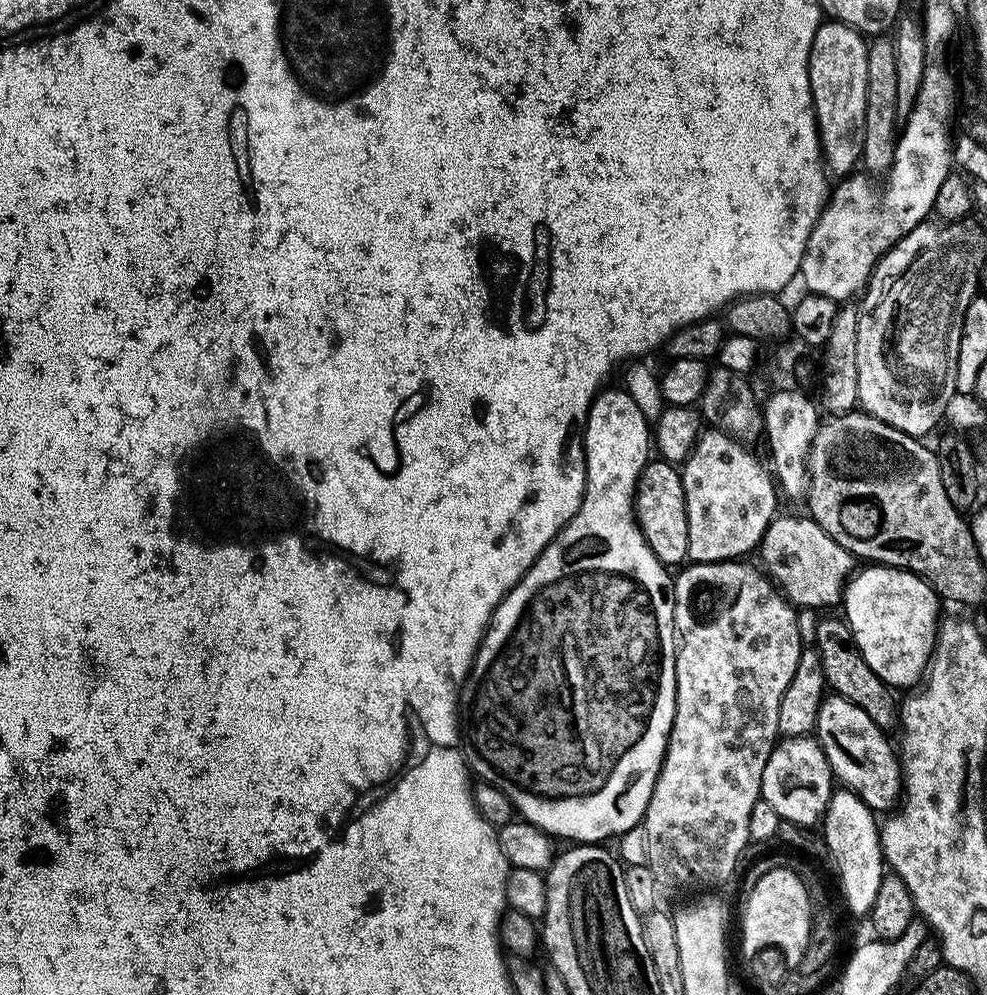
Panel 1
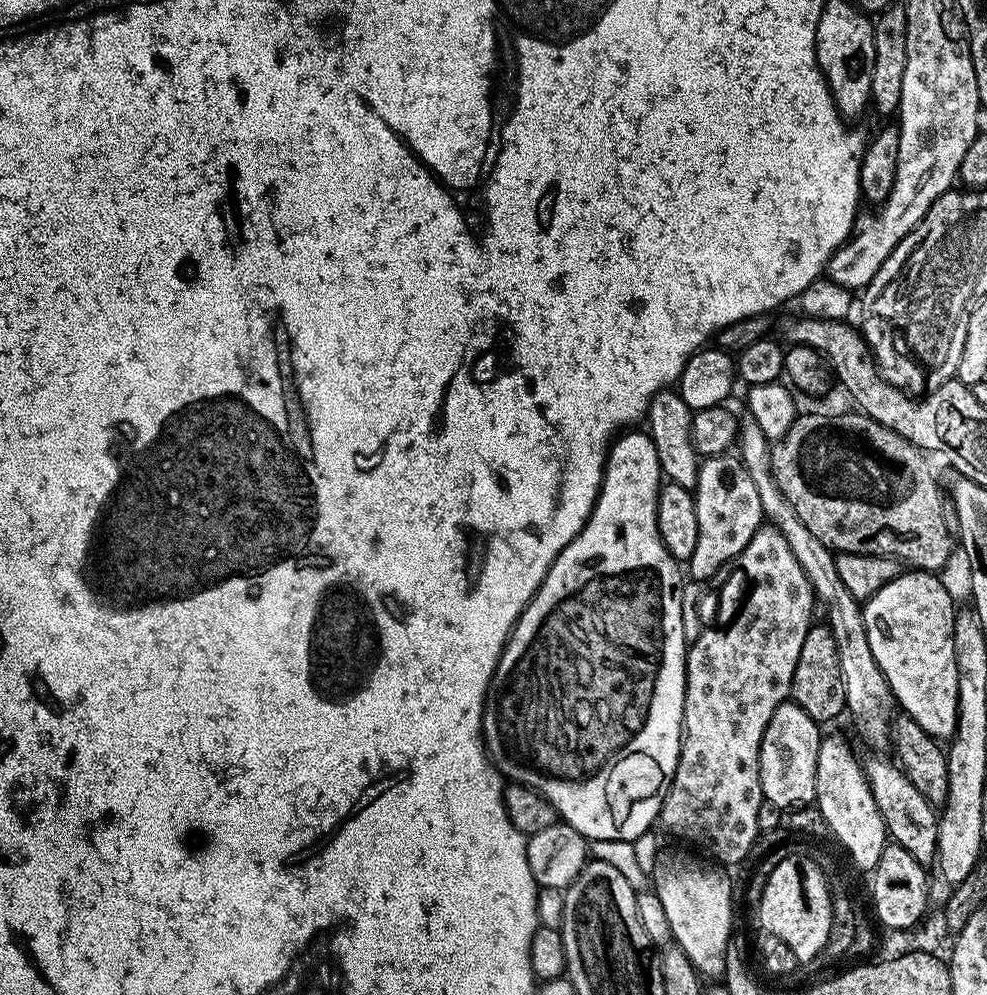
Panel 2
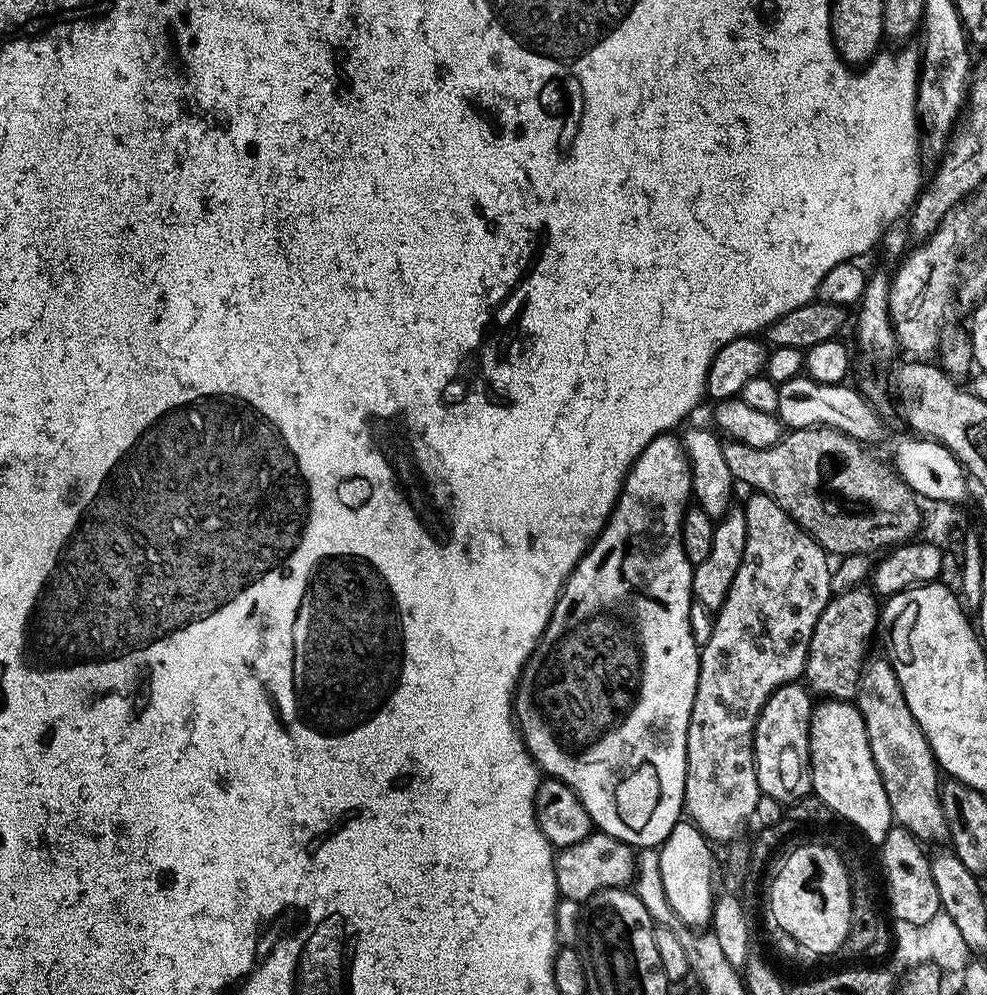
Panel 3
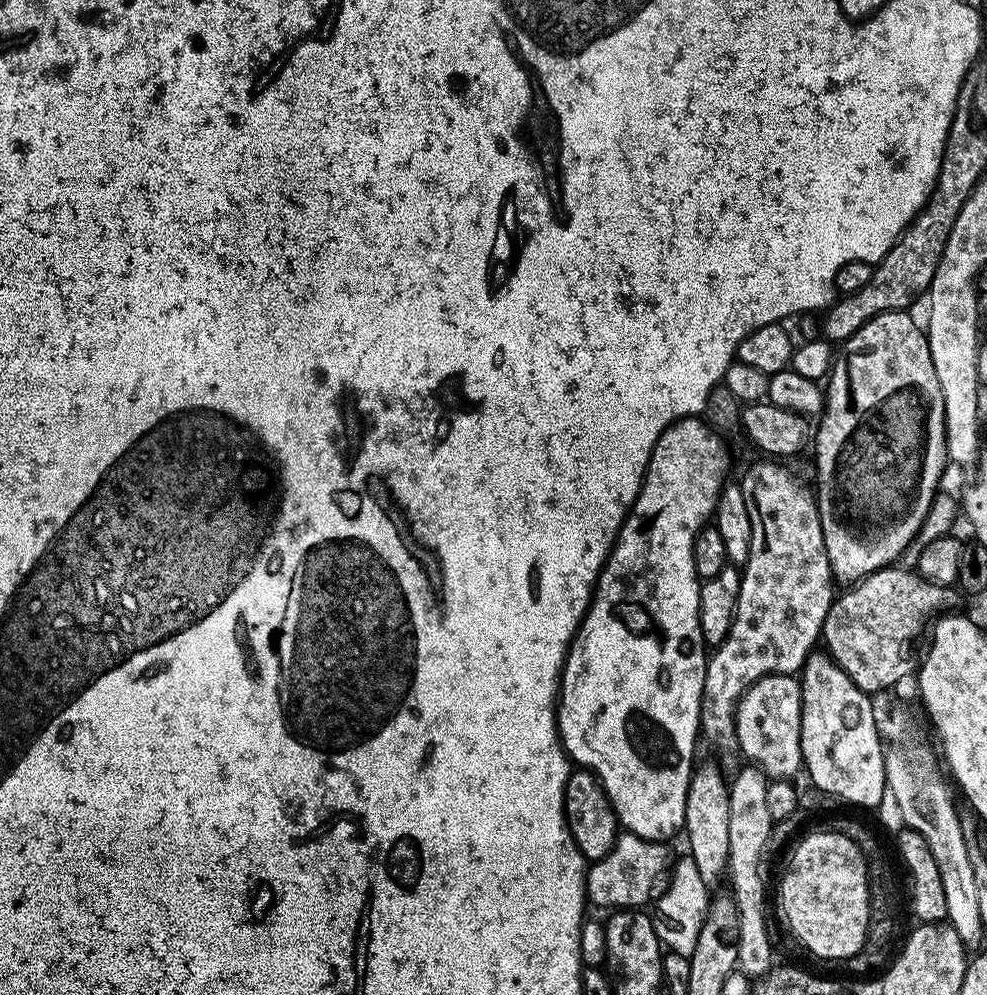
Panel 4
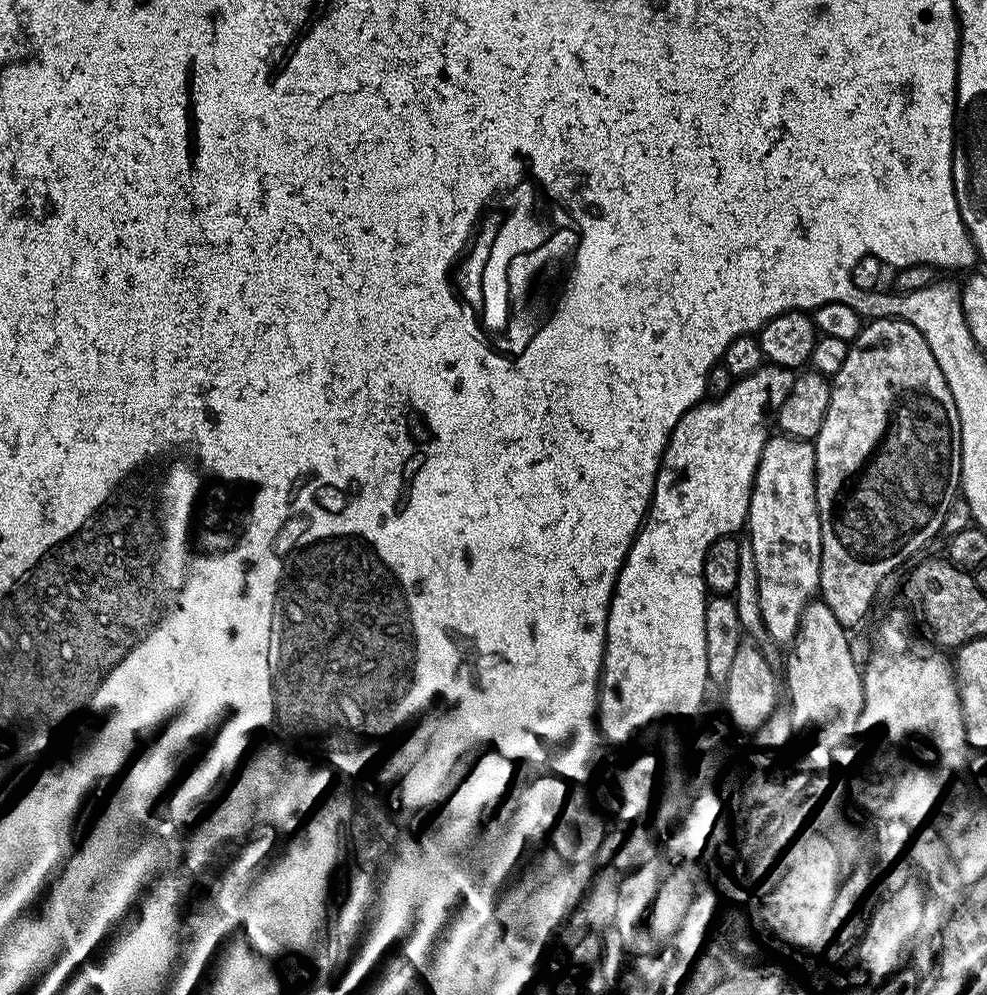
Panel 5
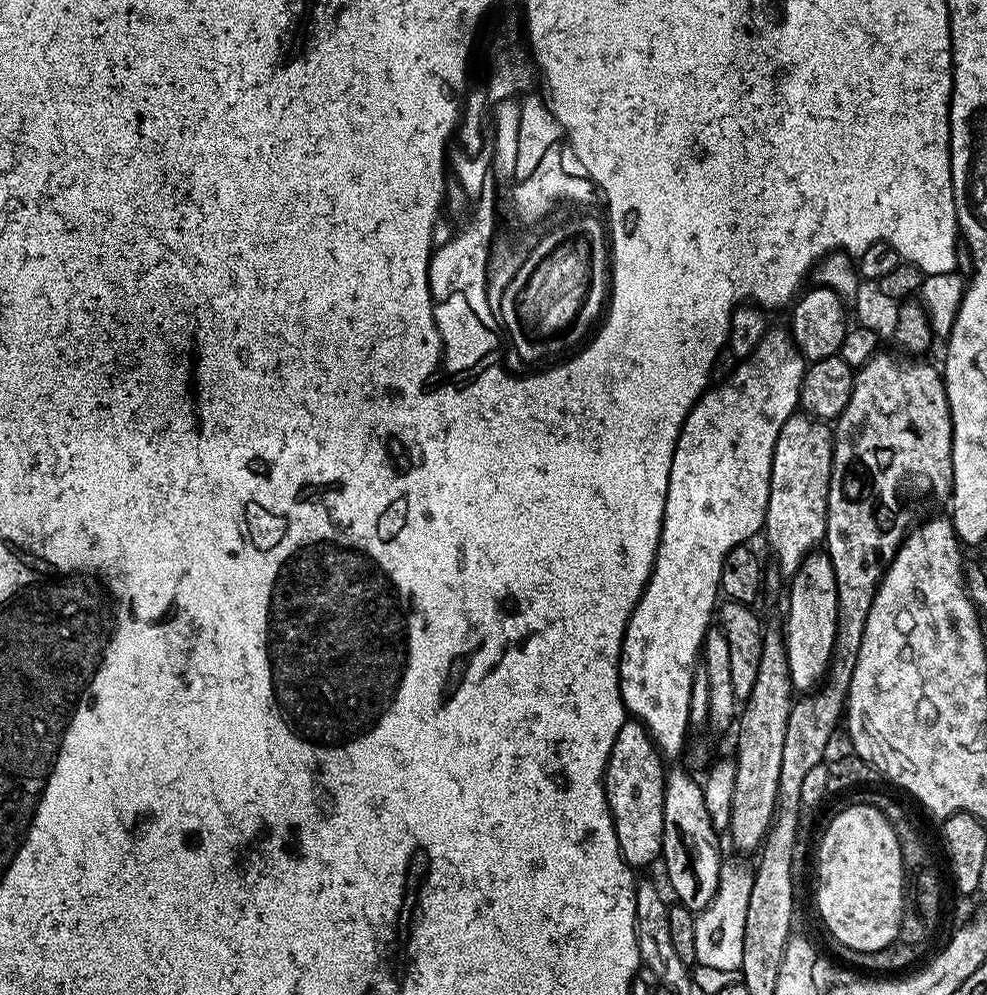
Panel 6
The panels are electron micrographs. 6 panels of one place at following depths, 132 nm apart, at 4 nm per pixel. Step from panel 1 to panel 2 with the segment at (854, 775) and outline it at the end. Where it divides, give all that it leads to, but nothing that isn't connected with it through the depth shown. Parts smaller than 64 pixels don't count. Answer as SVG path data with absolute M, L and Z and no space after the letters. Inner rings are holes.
M880 754L868 755L872 756L865 755L862 760L864 773L871 787L871 793L874 794L875 805L882 814L887 835L910 854L914 854L915 860L925 868L931 867L936 859L939 832L939 815L935 807L915 789L910 778L906 778L906 774L901 770L899 763L891 759L883 760L880 757L883 755Z

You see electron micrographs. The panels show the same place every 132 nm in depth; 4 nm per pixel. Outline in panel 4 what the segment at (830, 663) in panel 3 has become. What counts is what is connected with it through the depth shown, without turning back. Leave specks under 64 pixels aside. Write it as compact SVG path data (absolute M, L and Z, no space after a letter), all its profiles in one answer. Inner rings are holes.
M900 567L879 568L874 574L864 577L859 584L851 585L841 596L839 593L833 599L826 614L822 633L823 647L832 657L833 662L848 675L850 682L854 682L854 686L869 694L876 694L879 688L888 688L891 684L907 678L908 667L912 664L911 640L923 630L924 623L926 628L933 618L955 609L952 607L956 604L956 596L958 597L955 587L936 584L916 570L907 572Z

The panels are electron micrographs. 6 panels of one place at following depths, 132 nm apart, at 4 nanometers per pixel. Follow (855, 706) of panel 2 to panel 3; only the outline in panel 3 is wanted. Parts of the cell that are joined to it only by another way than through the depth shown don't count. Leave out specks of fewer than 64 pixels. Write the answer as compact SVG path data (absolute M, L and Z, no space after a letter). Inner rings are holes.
M884 660L871 664L872 661L861 671L854 703L864 719L870 754L874 758L874 766L878 766L886 798L892 807L893 821L910 830L921 842L947 841L947 820L940 801L942 776L932 747L928 745L926 734L922 734L922 726L918 726L914 714L910 714L910 706L906 706L895 667Z

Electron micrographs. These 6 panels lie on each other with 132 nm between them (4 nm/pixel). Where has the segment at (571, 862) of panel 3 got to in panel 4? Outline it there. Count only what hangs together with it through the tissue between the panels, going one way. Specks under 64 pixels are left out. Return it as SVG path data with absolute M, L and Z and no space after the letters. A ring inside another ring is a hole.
M619 833L611 851L598 861L593 861L585 875L587 899L600 906L634 910L647 902L654 882L669 867L672 855L663 841L642 839L632 833Z

